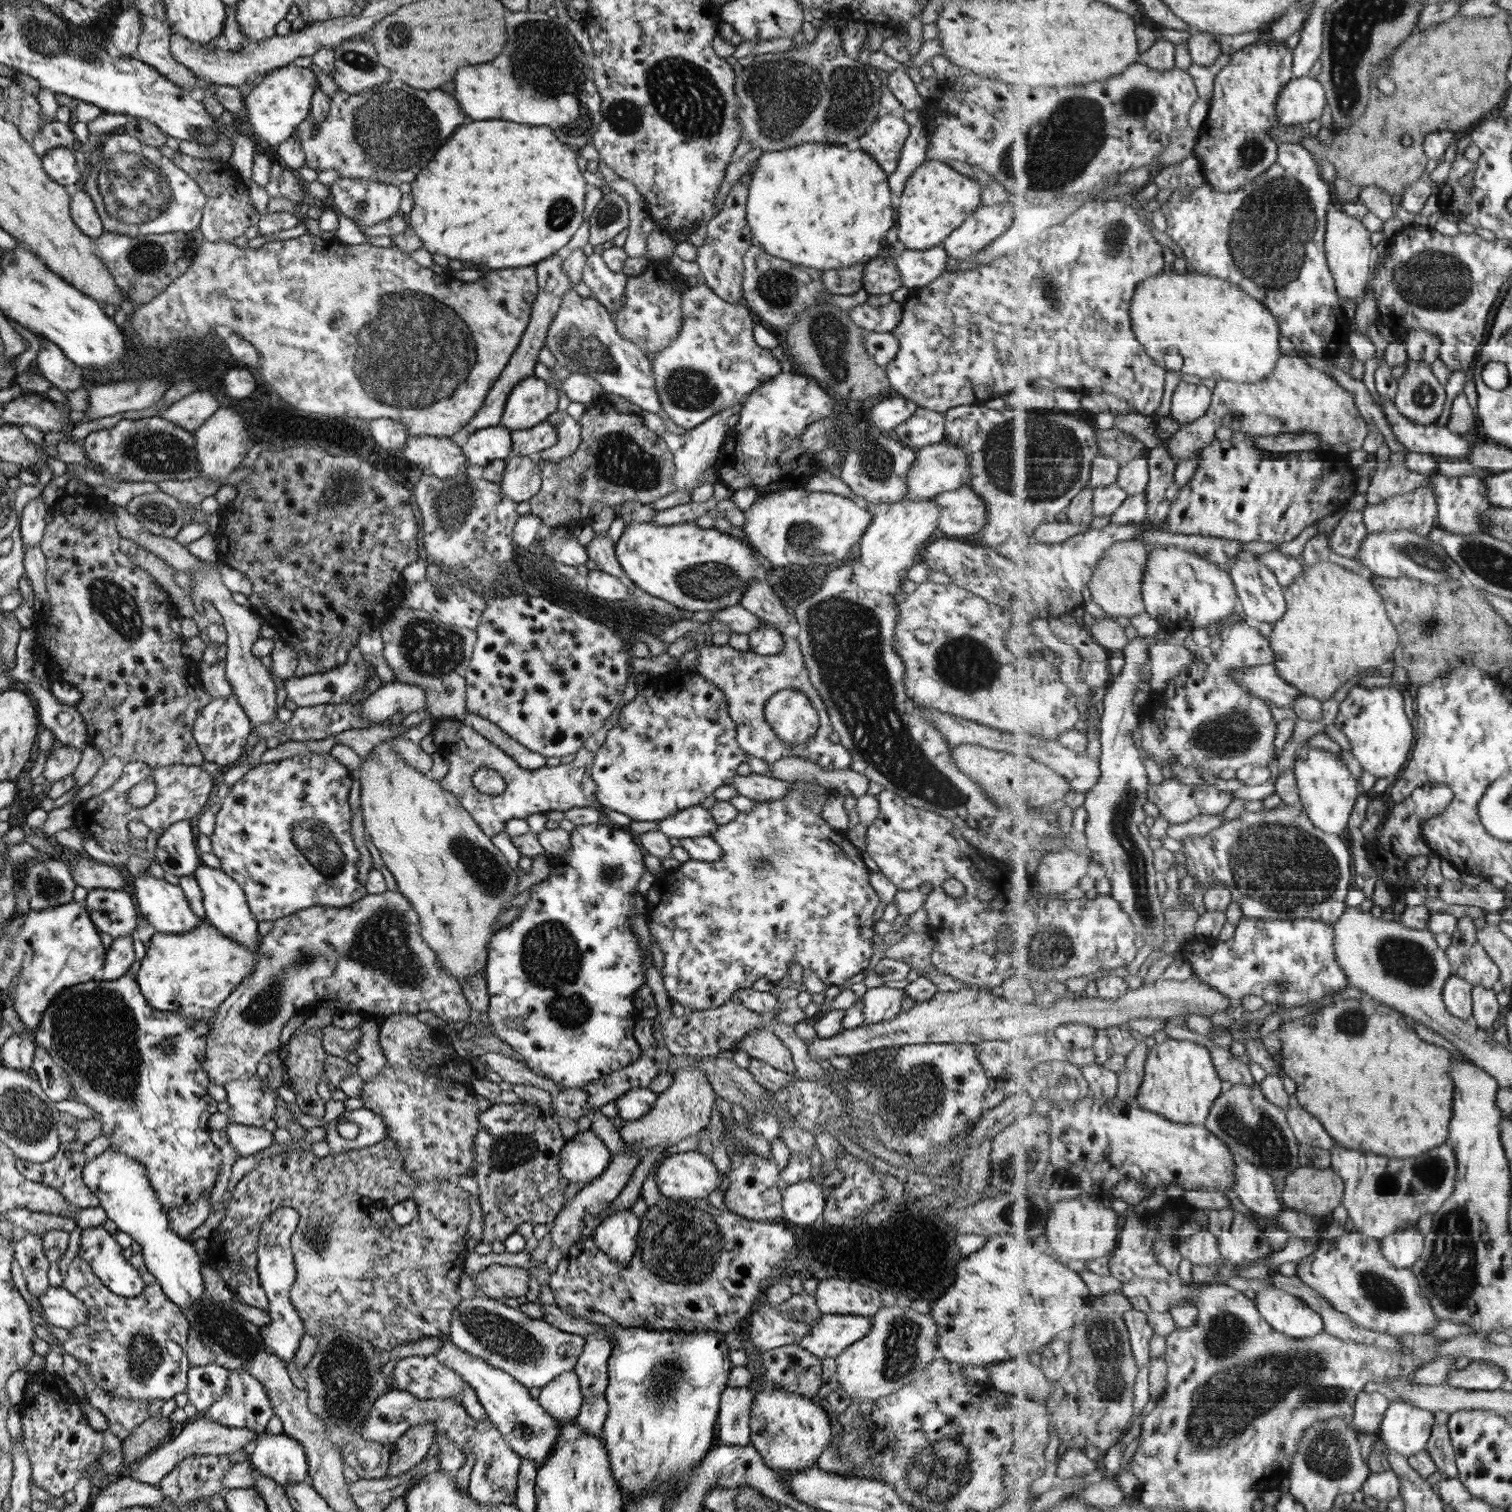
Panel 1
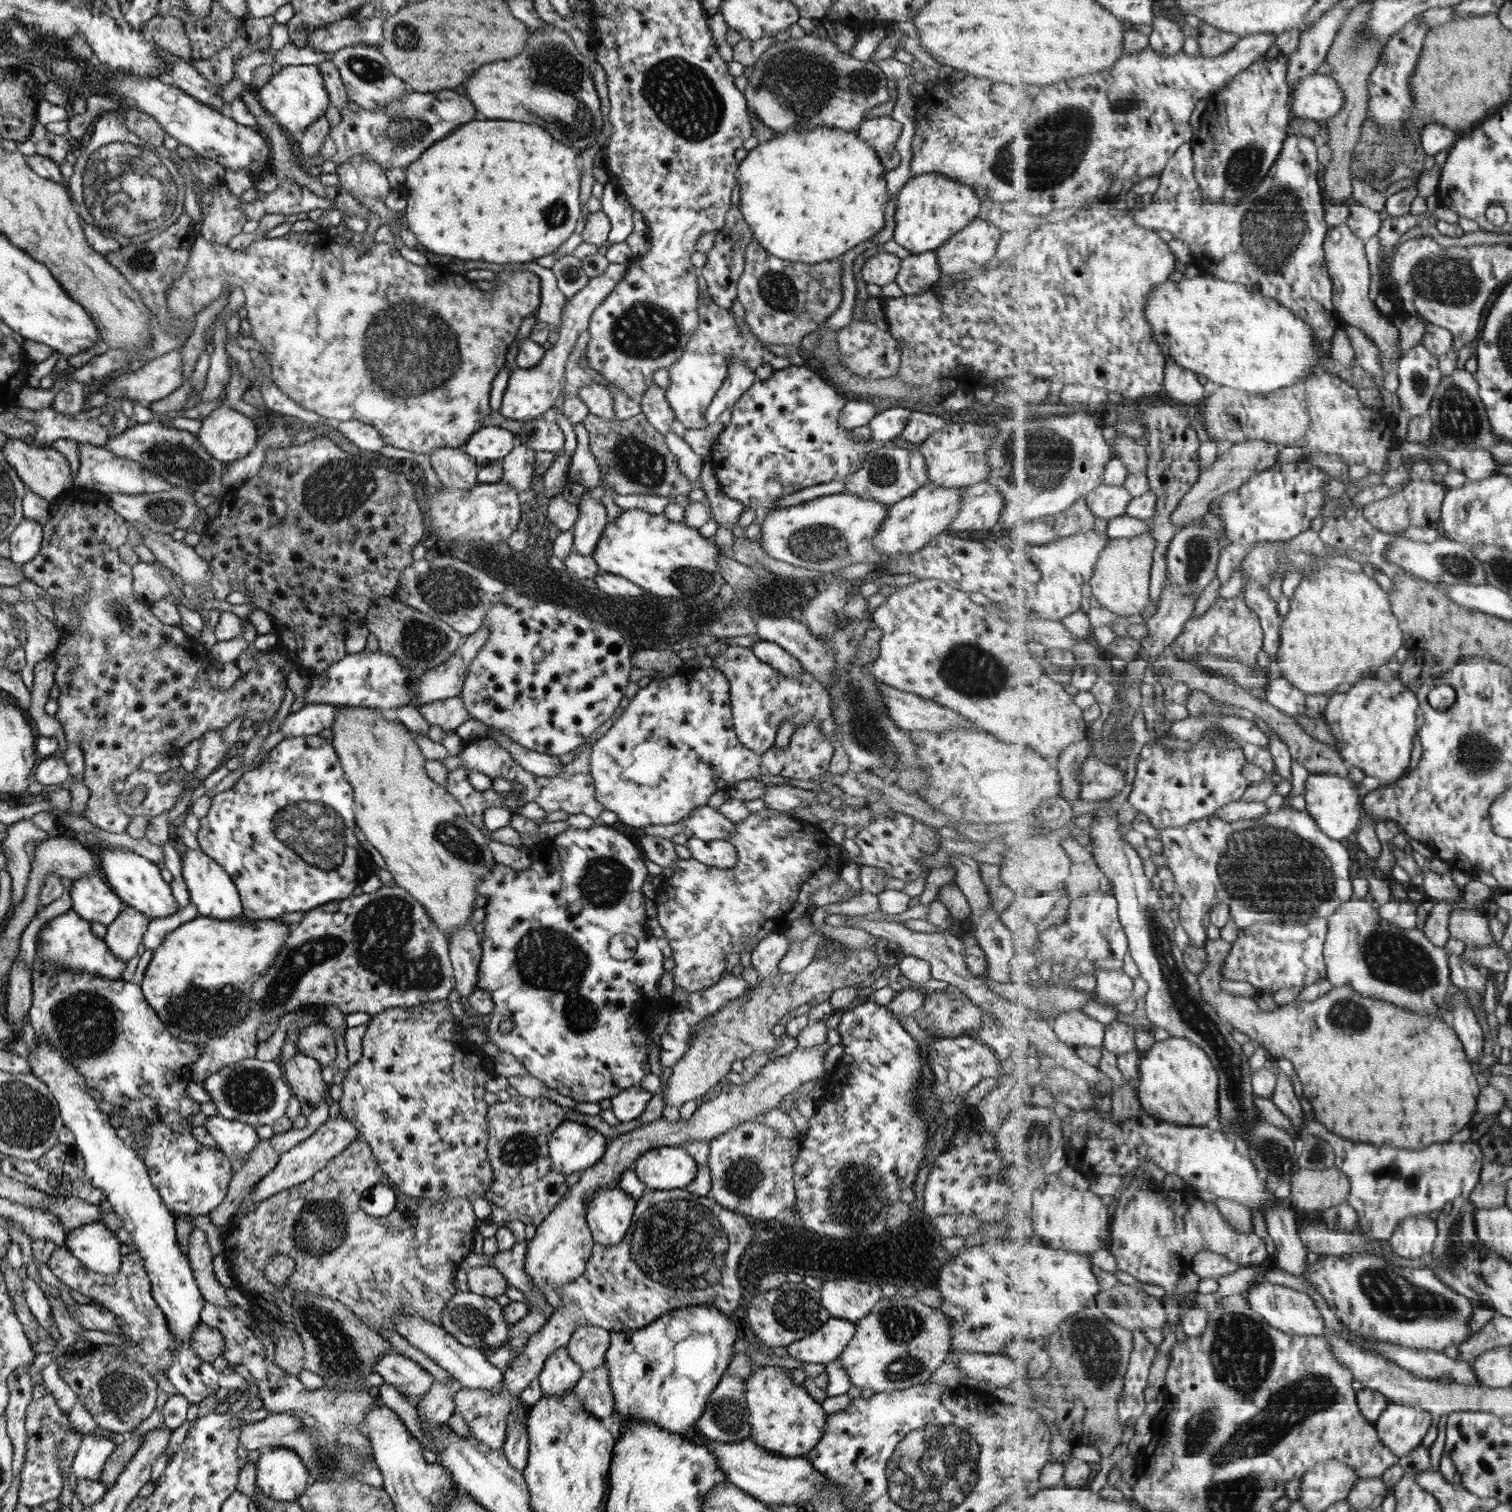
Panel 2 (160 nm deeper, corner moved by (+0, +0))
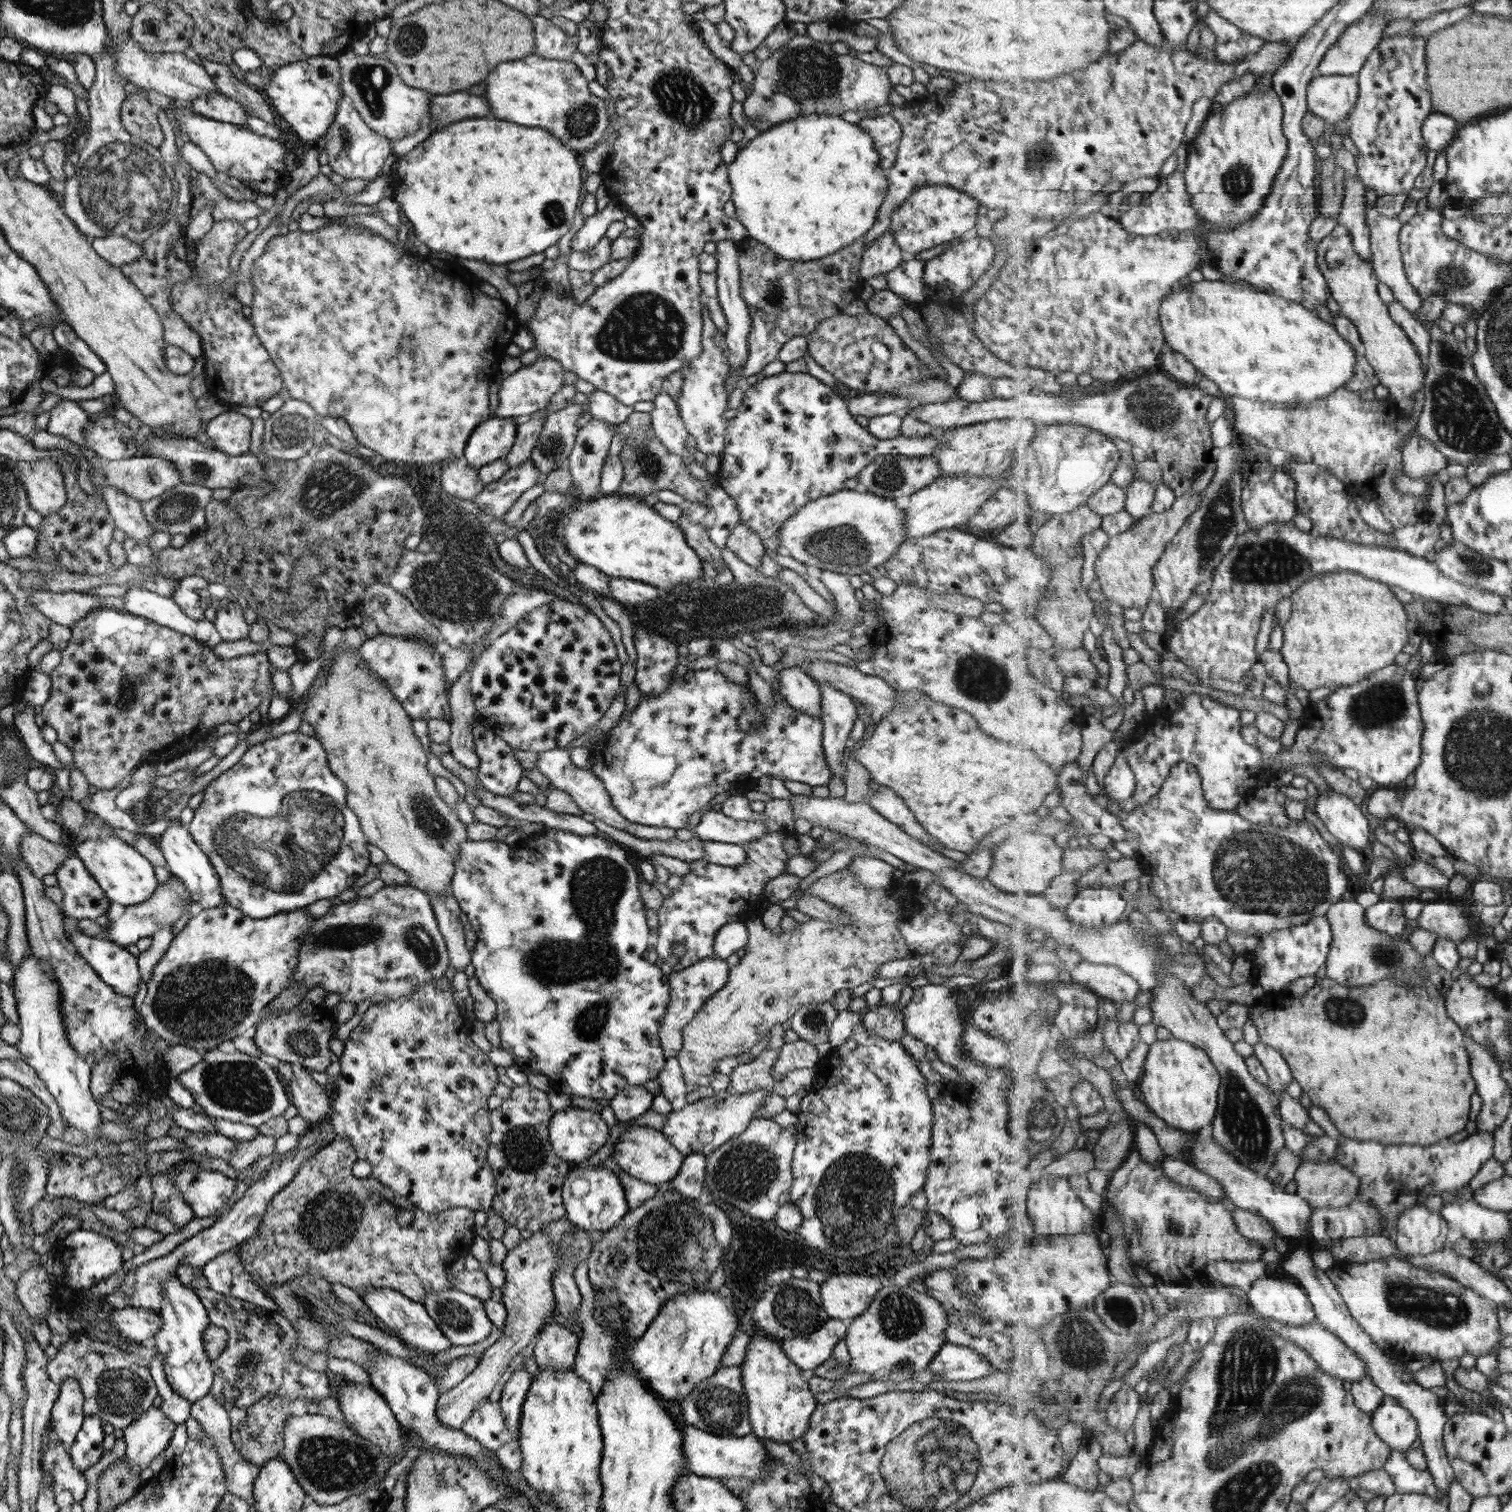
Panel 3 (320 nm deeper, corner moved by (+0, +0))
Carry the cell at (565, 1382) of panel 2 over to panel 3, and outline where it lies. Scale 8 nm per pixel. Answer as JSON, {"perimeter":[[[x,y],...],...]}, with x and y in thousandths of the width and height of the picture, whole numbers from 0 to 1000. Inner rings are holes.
{"perimeter":[[[366,868],[360,873],[353,886],[353,897],[356,905],[379,906],[382,885],[376,878],[366,875]]]}

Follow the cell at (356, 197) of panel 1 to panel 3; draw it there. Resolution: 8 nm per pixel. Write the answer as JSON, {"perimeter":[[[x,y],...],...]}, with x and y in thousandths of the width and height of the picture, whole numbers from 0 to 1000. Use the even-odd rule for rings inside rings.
{"perimeter":[[[226,62],[220,78],[220,81],[215,88],[215,102],[217,109],[222,115],[228,119],[239,118],[248,119],[251,116],[253,107],[258,102],[255,93],[247,88],[239,79],[233,71],[232,66]]]}

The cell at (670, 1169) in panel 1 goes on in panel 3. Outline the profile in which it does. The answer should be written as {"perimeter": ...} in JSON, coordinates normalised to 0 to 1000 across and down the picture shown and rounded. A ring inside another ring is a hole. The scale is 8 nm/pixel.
{"perimeter":[[[412,745],[408,755],[405,757],[405,761],[403,763],[407,770],[412,775],[419,778],[421,780],[433,783],[438,786],[448,776],[449,771],[453,765],[450,764],[442,755],[437,747],[424,745]]]}

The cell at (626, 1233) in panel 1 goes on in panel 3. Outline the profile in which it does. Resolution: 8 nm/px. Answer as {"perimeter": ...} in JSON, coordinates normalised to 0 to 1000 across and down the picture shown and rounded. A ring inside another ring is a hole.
{"perimeter":[[[379,771],[374,777],[370,792],[374,807],[387,815],[403,815],[415,803],[413,790],[405,774],[397,771]]]}

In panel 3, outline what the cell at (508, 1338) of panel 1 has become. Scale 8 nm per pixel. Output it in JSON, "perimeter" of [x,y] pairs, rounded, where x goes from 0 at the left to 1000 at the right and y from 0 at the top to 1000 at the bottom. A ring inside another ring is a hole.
{"perimeter":[[[296,853],[286,854],[279,858],[280,865],[284,872],[290,878],[290,881],[298,888],[298,890],[309,890],[318,888],[325,881],[325,874],[323,874],[319,860],[304,853]]]}

